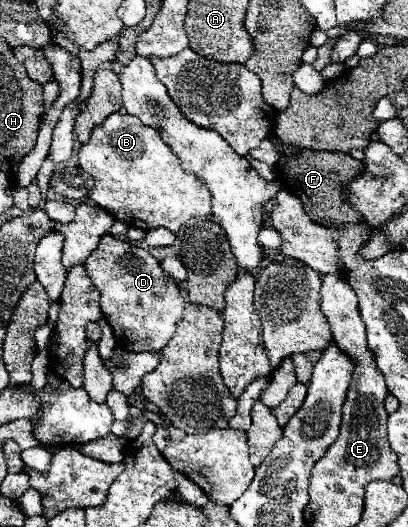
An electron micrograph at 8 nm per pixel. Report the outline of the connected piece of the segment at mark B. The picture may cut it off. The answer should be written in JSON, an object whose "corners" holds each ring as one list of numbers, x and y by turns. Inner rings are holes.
{"corners":[[111,114,107,120,93,128,91,138,87,144,79,148,79,166,81,170,89,172,95,180,95,186,89,194,89,198,105,208,113,218,125,222,127,226,135,226,141,230,153,230,157,226,163,226,171,230,173,234,179,232,179,228,193,216,207,216,211,214,211,194,209,190,191,174,185,172,179,166,177,156,171,152,171,148,161,140,159,132,145,126,137,116,131,114]]}

